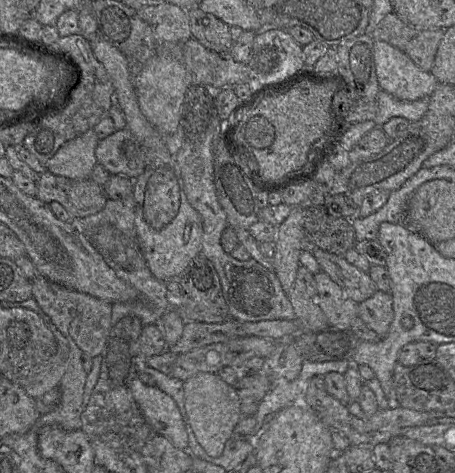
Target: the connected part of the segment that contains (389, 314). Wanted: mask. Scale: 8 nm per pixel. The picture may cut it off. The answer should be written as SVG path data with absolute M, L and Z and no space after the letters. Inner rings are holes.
M376 291L358 305L358 317L379 337L385 336L393 320L393 299L390 293Z

